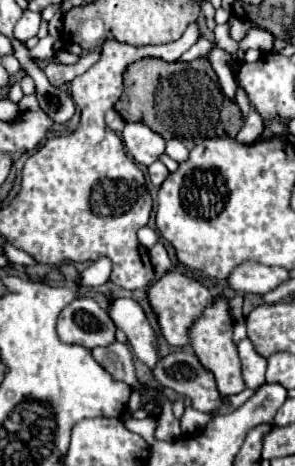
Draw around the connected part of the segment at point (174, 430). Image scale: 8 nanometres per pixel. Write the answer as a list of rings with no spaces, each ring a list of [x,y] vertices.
[[[163,398],[163,412],[159,416],[159,426],[155,430],[155,436],[159,440],[171,442],[177,440],[181,436],[181,428],[179,428],[179,420],[173,416],[171,412],[171,404],[167,404],[167,398]]]

